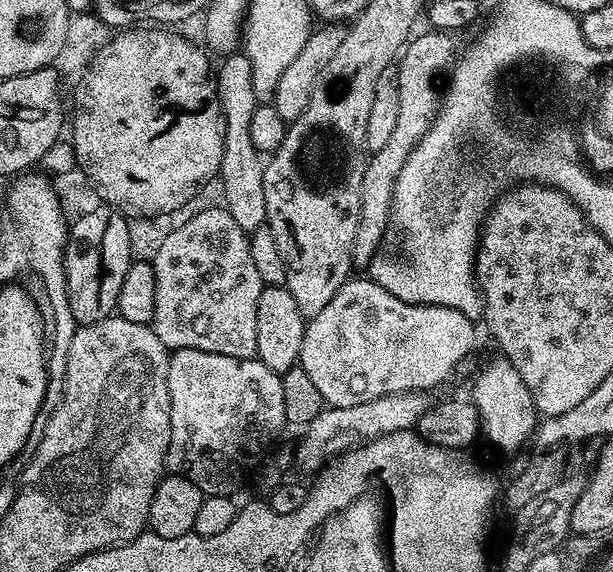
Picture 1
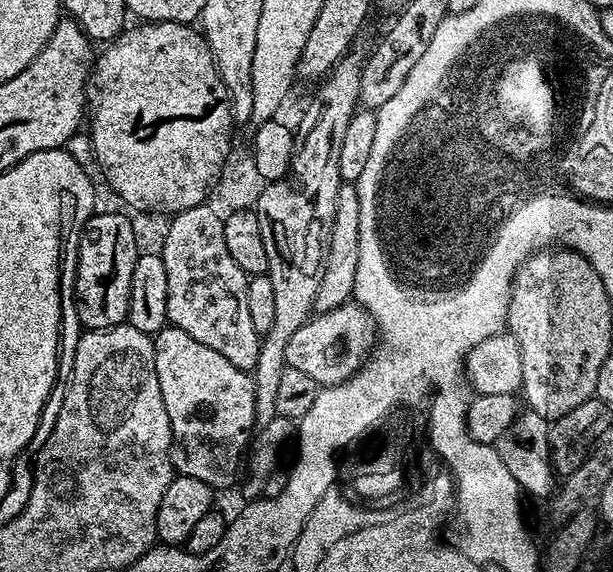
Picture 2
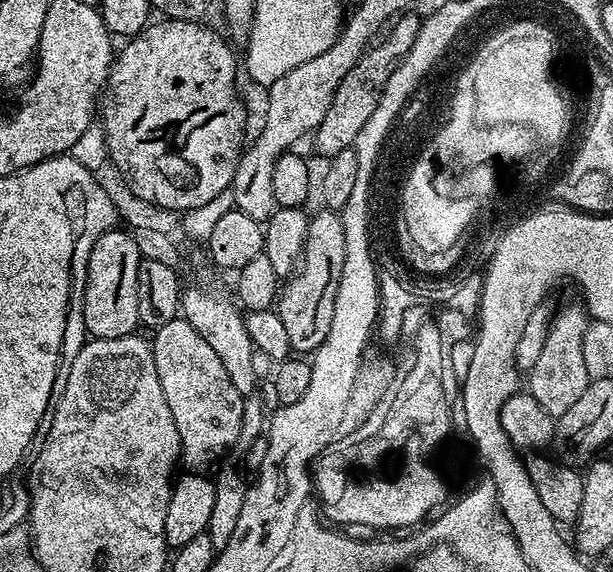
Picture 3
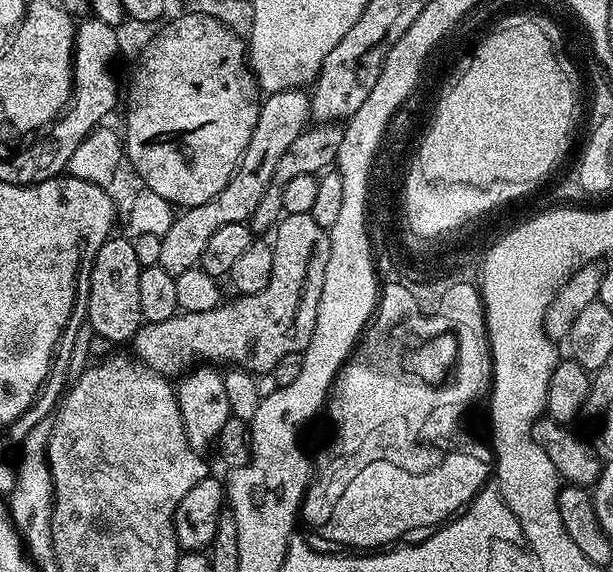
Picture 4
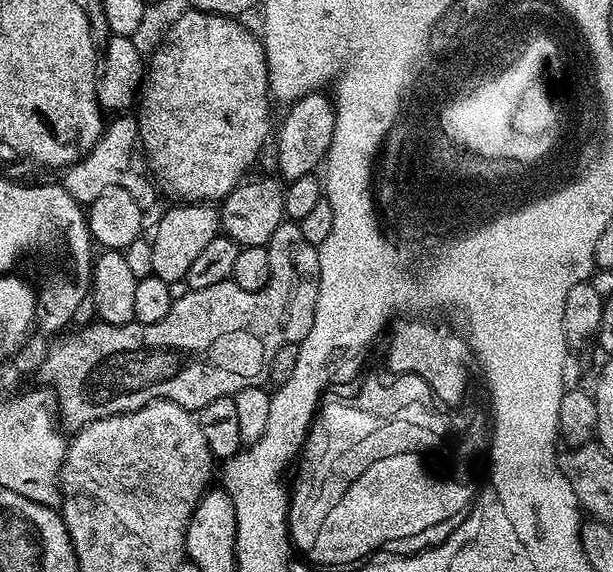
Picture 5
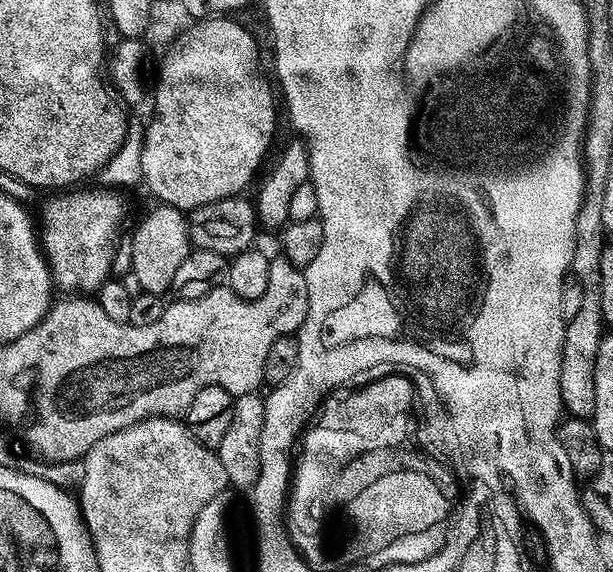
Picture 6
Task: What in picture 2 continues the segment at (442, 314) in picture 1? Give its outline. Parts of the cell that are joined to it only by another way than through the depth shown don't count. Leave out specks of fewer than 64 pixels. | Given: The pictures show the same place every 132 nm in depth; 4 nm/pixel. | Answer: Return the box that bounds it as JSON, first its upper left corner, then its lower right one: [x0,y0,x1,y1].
[286,302,377,387]

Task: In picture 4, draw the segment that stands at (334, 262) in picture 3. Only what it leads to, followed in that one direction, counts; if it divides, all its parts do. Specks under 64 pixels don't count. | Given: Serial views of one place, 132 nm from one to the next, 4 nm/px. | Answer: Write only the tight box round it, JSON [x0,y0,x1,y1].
[130,212,330,378]

